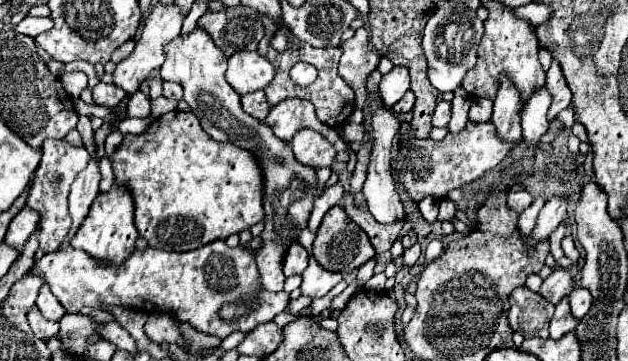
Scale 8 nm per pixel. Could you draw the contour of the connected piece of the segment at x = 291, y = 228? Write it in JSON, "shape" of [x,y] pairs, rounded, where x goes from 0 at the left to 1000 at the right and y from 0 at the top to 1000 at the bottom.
{"shape":[[[311,75],[301,97],[285,97],[275,119],[263,125],[263,180],[253,186],[253,208],[260,224],[279,224],[291,241],[291,274],[301,285],[307,313],[317,324],[320,352],[342,391],[365,391],[377,407],[403,418],[412,440],[422,485],[422,640],[416,651],[419,684],[406,695],[416,789],[425,806],[451,806],[454,762],[447,756],[451,706],[457,684],[473,668],[473,651],[482,629],[489,629],[489,607],[502,557],[502,474],[495,463],[479,457],[463,407],[451,396],[444,380],[428,363],[422,341],[393,319],[381,291],[381,258],[368,247],[358,224],[361,158],[339,119],[333,91],[320,75]]]}

